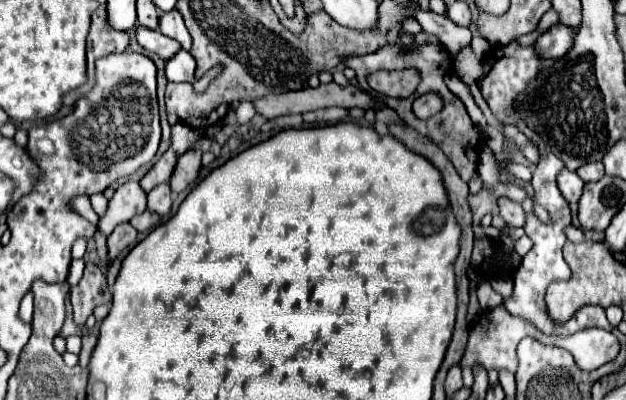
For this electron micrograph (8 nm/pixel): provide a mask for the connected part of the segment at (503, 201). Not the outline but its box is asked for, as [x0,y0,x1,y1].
[498,198,524,226]

